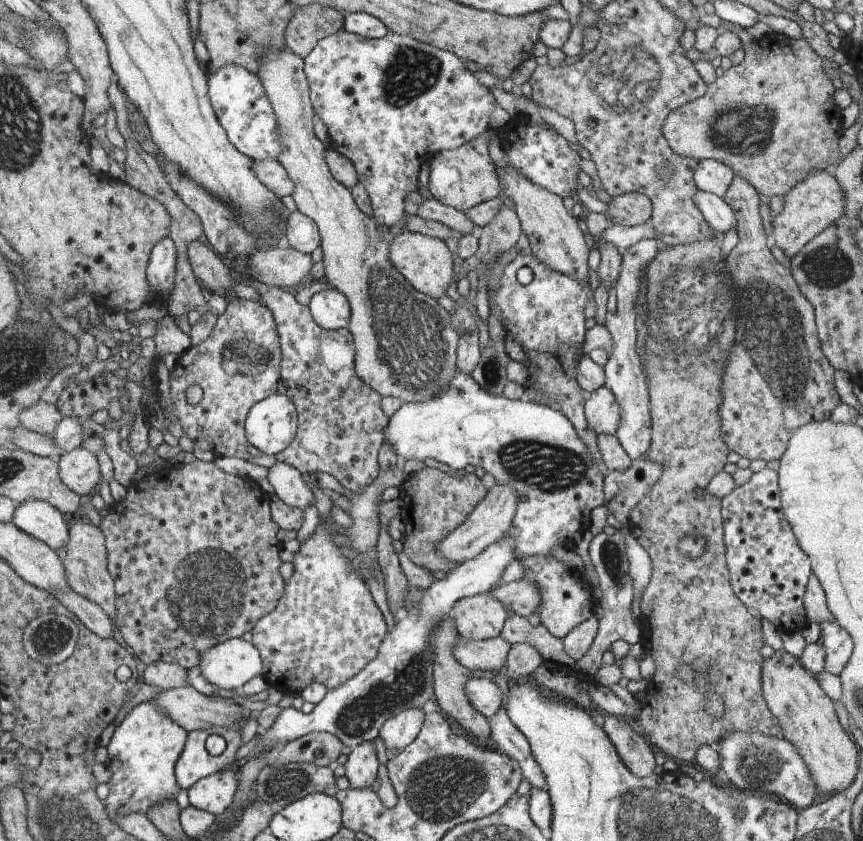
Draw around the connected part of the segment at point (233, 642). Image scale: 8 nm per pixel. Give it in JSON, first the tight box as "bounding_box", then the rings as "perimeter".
{"bounding_box":[198,637,264,690],"perimeter":[[[238,637],[206,649],[198,666],[202,676],[214,686],[236,690],[254,676],[262,674],[264,659],[252,642]]]}

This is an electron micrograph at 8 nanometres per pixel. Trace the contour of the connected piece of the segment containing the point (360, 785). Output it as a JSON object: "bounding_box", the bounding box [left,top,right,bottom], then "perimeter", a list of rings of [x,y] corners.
{"bounding_box":[345,743,378,789],"perimeter":[[[362,743],[360,746],[347,750],[345,776],[352,789],[375,788],[378,758],[374,744]]]}

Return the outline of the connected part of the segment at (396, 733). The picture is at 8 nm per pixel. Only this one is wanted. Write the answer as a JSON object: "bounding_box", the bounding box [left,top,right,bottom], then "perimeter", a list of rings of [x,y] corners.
{"bounding_box":[379,707,425,752],"perimeter":[[[412,707],[403,710],[386,719],[386,722],[380,727],[379,736],[384,741],[386,748],[395,748],[400,752],[418,736],[424,719],[425,713],[421,708]]]}

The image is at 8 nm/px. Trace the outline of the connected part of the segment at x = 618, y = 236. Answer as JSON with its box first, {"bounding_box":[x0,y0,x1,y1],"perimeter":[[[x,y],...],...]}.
{"bounding_box":[597,221,657,248],"perimeter":[[[649,221],[636,224],[636,226],[624,226],[624,225],[614,225],[604,230],[597,238],[598,243],[610,243],[616,246],[616,248],[630,248],[634,246],[637,242],[644,239],[654,239],[657,240],[657,231],[652,223]]]}

